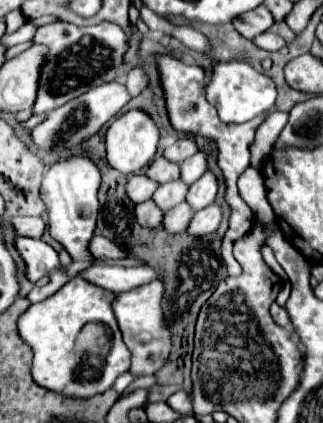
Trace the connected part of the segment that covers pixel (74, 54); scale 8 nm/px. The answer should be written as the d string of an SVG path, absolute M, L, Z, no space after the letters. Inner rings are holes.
M55 21L43 27L37 27L33 43L47 45L47 61L43 63L39 77L39 95L33 105L33 115L53 111L55 107L65 105L67 101L83 95L95 85L113 81L119 75L123 55L129 43L129 37L115 23L101 23L93 27L77 27L71 23Z

